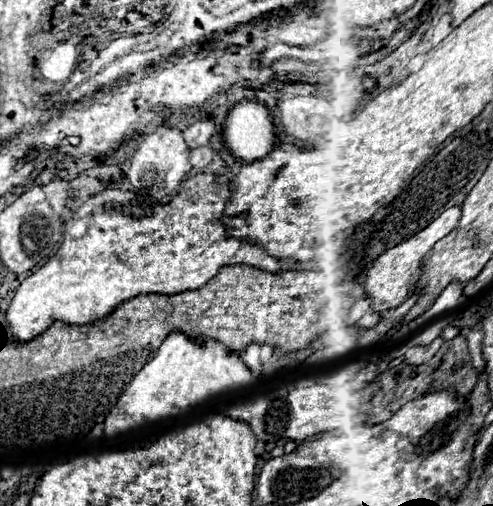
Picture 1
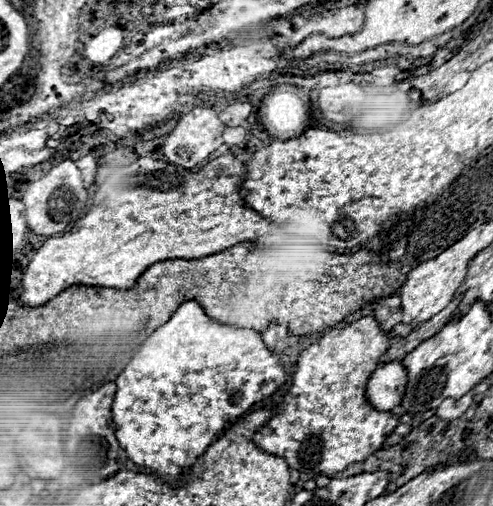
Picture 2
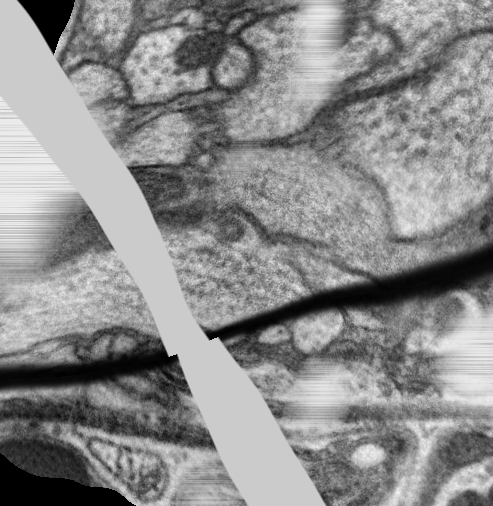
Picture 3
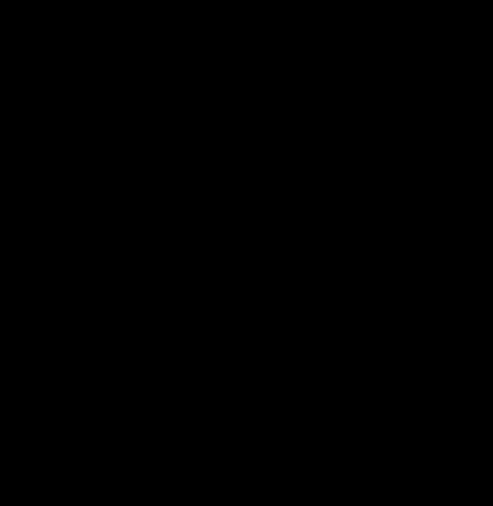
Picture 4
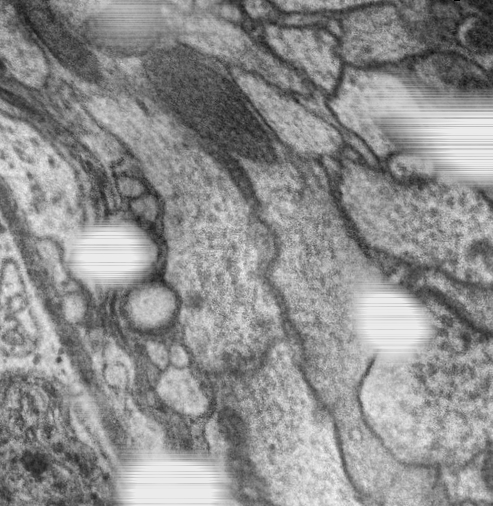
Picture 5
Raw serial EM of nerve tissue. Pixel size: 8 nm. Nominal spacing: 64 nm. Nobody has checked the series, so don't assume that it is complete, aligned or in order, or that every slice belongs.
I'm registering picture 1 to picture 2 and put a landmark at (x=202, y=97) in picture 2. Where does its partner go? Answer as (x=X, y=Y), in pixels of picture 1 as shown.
(x=162, y=116)

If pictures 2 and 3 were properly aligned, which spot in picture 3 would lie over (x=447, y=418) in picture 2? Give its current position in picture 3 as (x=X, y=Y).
(x=194, y=12)

